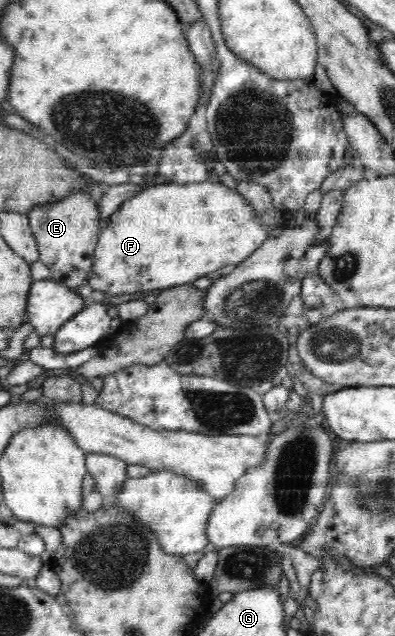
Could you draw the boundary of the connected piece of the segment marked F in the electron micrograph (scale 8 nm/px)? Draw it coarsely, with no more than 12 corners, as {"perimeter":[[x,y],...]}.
{"perimeter":[[221,182],[109,216],[87,288],[134,294],[240,264],[272,228]]}

